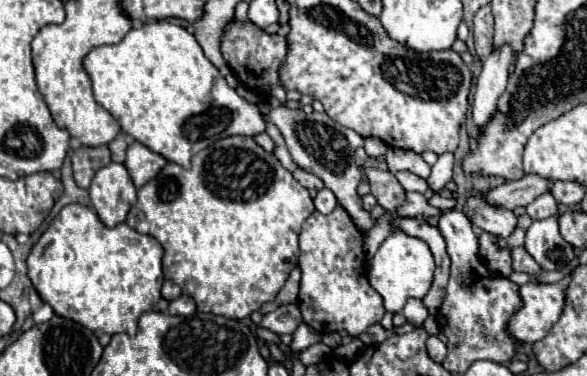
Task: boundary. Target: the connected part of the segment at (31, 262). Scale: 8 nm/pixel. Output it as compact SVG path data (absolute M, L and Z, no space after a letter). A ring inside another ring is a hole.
M69 204L59 212L59 216L49 224L45 234L33 246L27 258L27 276L33 282L33 288L37 290L41 300L49 304L55 314L69 318L89 330L103 330L107 334L127 332L129 336L133 336L137 332L139 316L143 312L149 312L161 298L161 258L163 248L153 236L139 234L125 222L107 228L101 224L93 208L83 204Z

